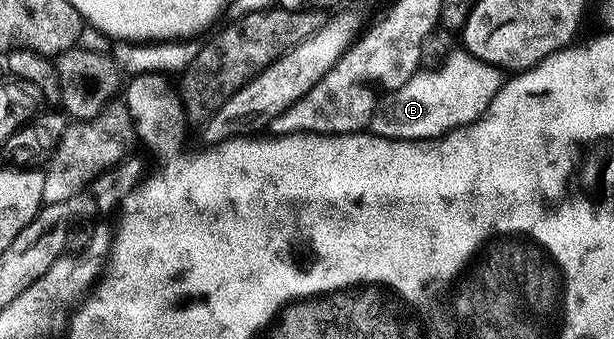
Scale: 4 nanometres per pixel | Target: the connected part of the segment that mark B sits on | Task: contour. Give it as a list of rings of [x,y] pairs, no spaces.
[[[466,49],[458,50],[440,65],[439,71],[420,69],[408,83],[390,92],[371,115],[370,134],[380,135],[386,139],[438,139],[454,128],[464,127],[482,119],[493,97],[497,97],[497,93],[503,88],[504,72],[491,63],[473,57]]]

